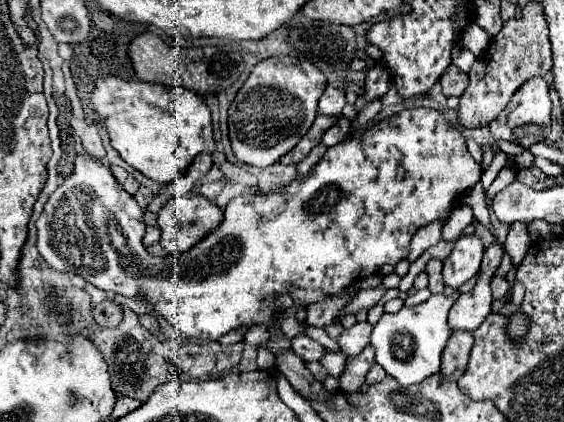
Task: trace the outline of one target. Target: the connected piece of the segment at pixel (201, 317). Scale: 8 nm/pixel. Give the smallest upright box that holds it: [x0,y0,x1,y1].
[38,107,482,341]

